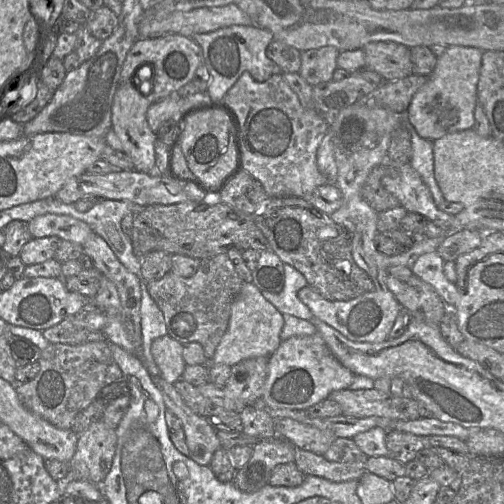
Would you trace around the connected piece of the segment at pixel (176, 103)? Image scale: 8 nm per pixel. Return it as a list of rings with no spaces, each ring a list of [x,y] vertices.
[[[177,92],[172,93],[167,98],[150,105],[146,113],[149,126],[152,131],[157,133],[165,121],[176,120],[183,110],[206,100],[208,100],[206,92],[198,92],[189,97],[182,97]]]

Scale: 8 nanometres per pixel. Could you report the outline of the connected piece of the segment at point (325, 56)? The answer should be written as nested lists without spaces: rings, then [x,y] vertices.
[[[325,46],[301,52],[301,67],[298,74],[311,86],[332,80],[337,69],[336,60],[340,51]]]

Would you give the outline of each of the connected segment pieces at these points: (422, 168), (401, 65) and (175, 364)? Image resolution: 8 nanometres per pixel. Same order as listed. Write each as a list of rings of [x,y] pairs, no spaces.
[[[406,111],[401,113],[401,125],[407,128],[411,138],[410,164],[429,188],[432,198],[438,207],[438,204],[441,204],[445,198],[434,175],[433,141],[425,140],[417,134],[408,119]]]
[[[370,42],[363,48],[365,69],[378,73],[384,81],[394,81],[412,74],[410,48],[392,42]]]
[[[168,335],[158,337],[152,342],[152,357],[161,376],[170,384],[175,384],[182,378],[182,373],[186,367],[183,347],[183,344]]]

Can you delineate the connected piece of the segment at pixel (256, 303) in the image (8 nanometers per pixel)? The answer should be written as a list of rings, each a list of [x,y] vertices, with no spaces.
[[[244,282],[232,304],[227,331],[217,346],[212,360],[208,361],[208,366],[209,364],[225,364],[233,367],[246,359],[270,357],[281,343],[280,333],[283,325],[283,314],[264,298],[262,292],[253,283]]]

